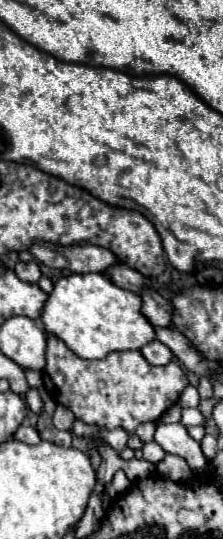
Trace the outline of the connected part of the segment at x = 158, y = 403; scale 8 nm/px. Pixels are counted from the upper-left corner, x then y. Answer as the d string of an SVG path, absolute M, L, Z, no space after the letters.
M48 335L46 367L42 375L50 397L68 407L76 419L106 429L122 427L130 433L134 433L140 423L158 421L174 403L178 403L180 393L188 385L178 361L170 361L164 367L154 367L146 363L140 351L114 351L104 359L86 361L74 355L54 335Z

